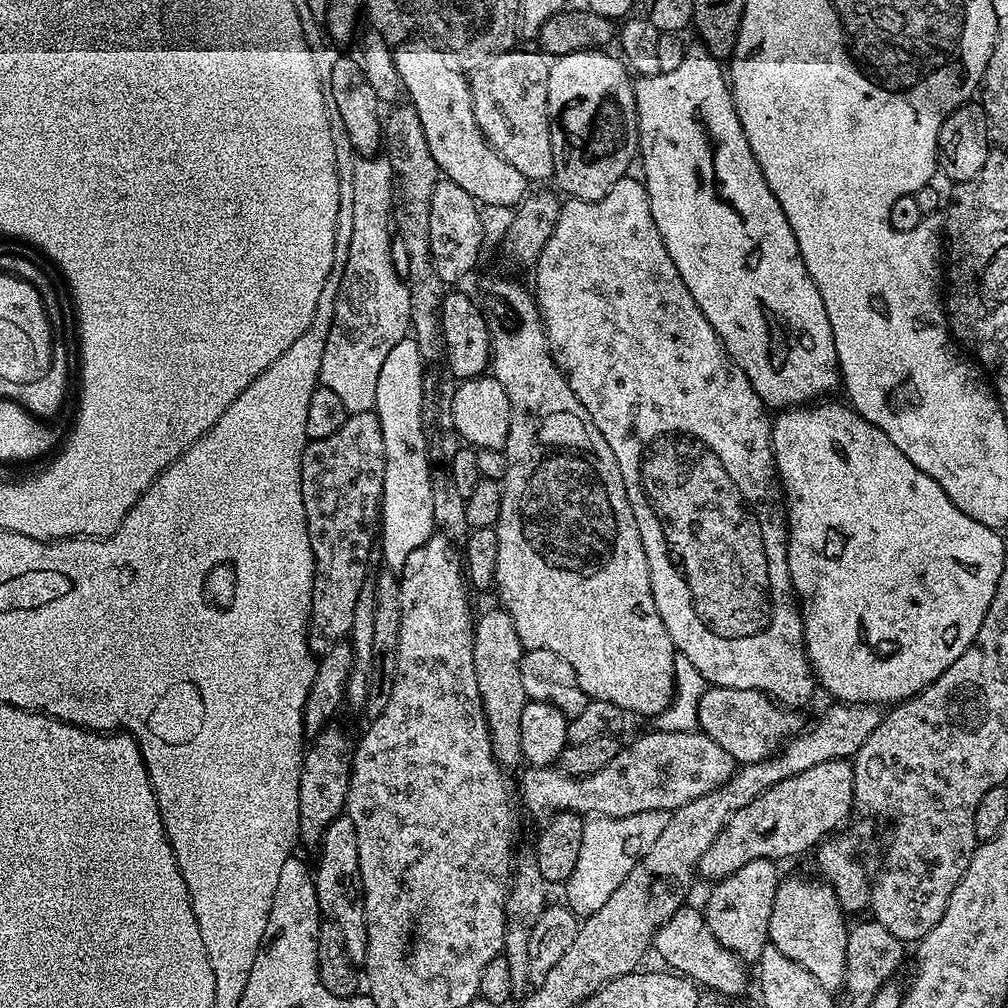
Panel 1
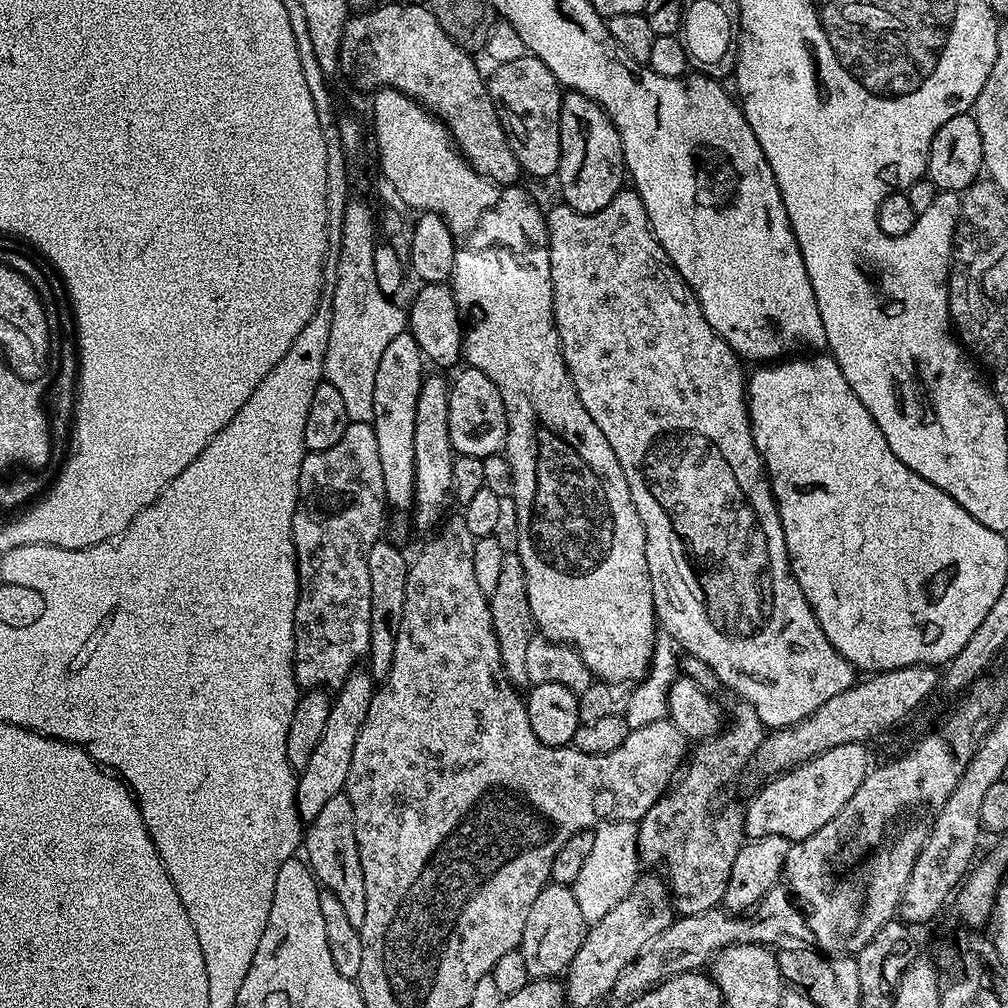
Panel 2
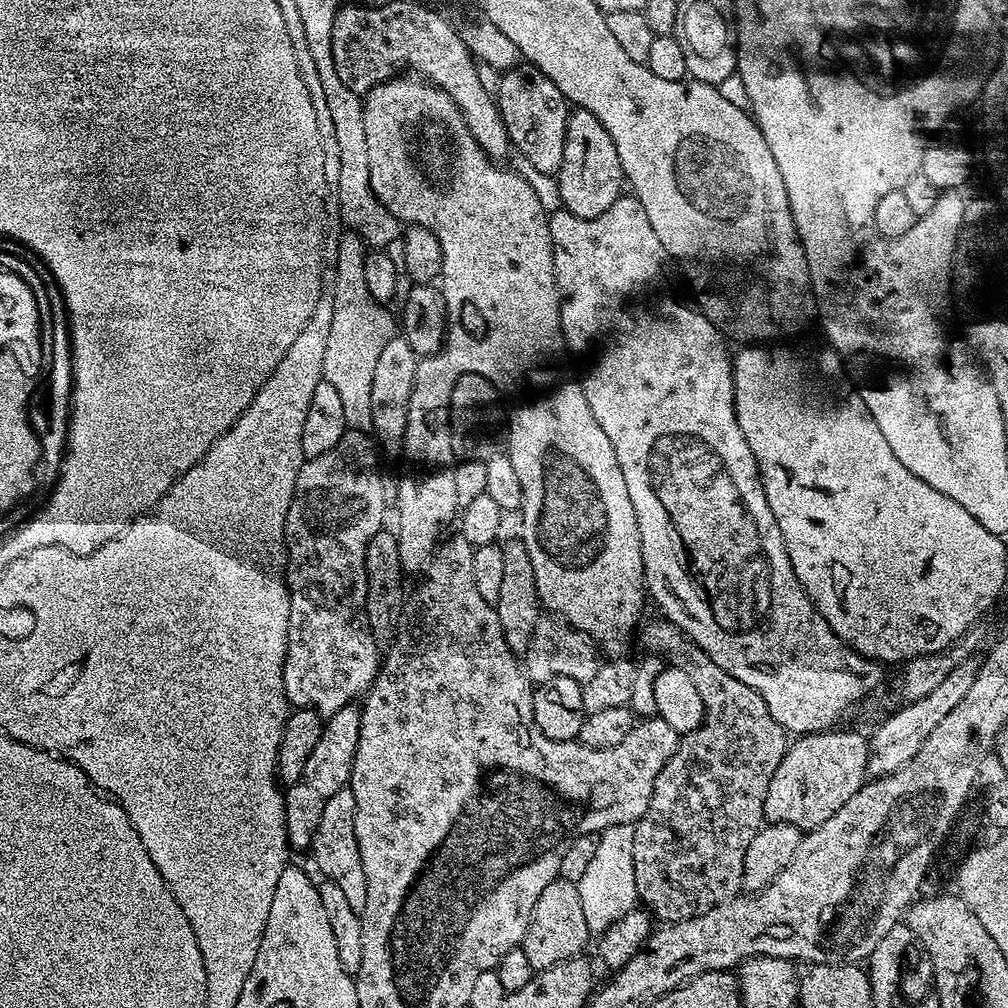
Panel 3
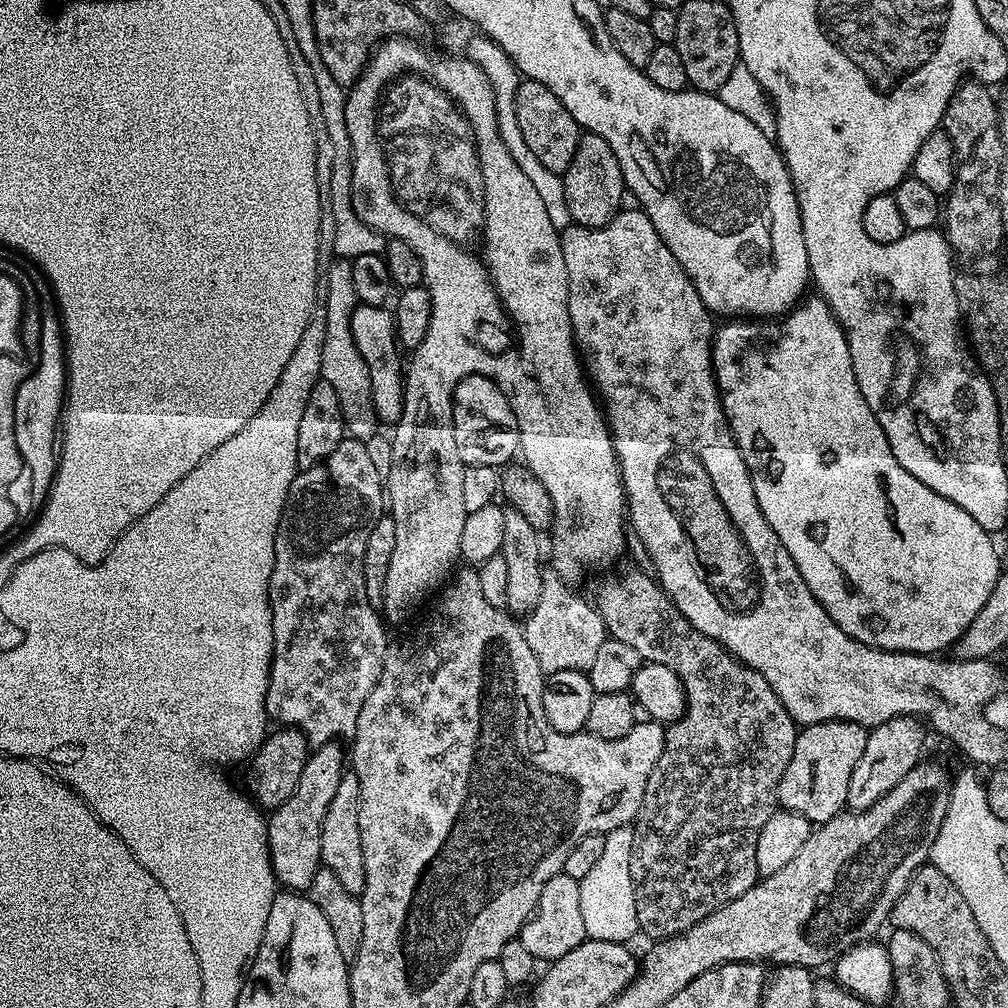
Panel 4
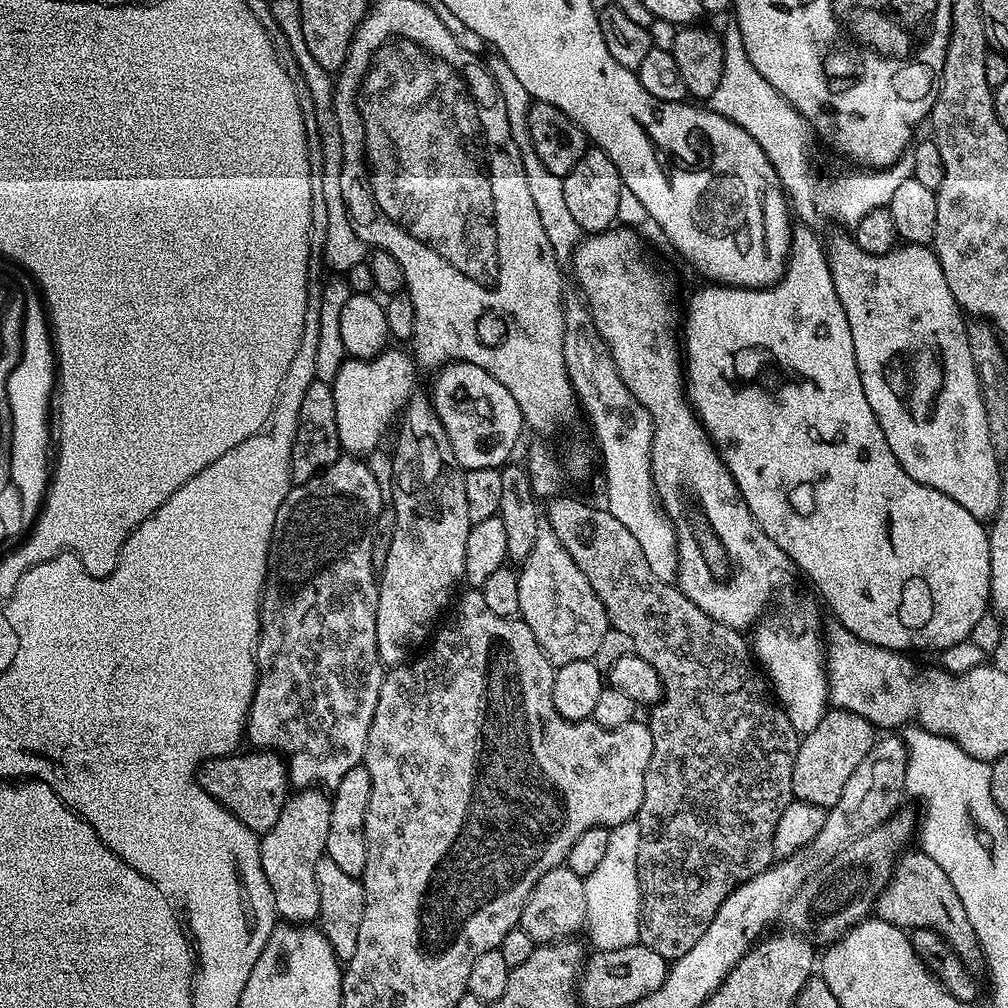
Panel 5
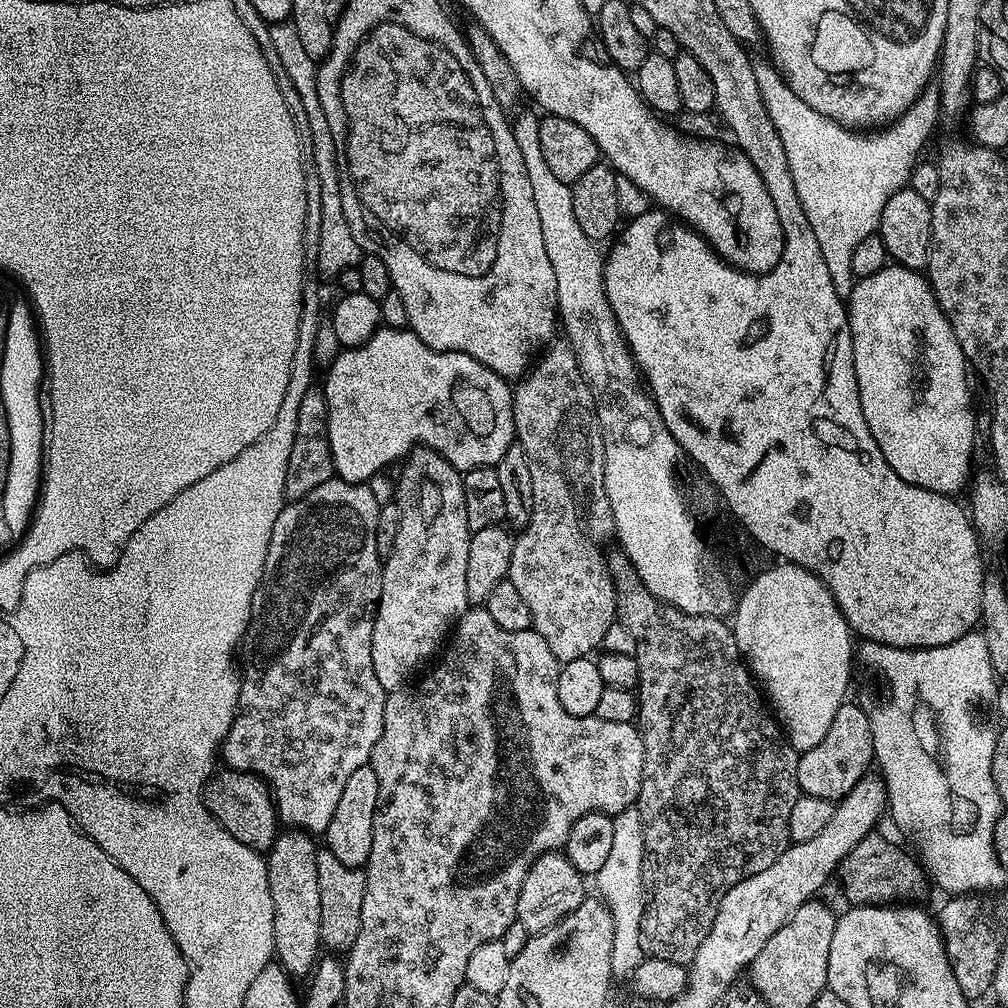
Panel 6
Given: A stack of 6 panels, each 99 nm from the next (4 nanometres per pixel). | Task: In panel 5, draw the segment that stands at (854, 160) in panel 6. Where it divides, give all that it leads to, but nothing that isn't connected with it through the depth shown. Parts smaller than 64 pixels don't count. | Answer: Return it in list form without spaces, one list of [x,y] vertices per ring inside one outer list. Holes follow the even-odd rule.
[[[734,18],[728,19],[720,37],[723,42],[722,79],[711,95],[708,107],[742,126],[758,142],[778,174],[793,213],[811,224],[818,216],[822,220],[836,220],[840,224],[854,226],[871,210],[887,207],[899,184],[913,174],[912,154],[904,153],[888,168],[852,170],[856,172],[848,172],[832,180],[820,176],[812,162],[814,133],[808,120],[754,68]]]

